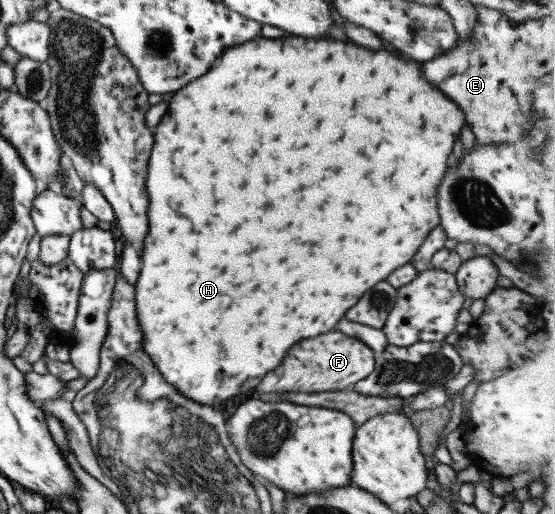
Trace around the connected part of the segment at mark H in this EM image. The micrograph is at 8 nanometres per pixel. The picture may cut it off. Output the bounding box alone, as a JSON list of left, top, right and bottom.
[134,34,465,407]

